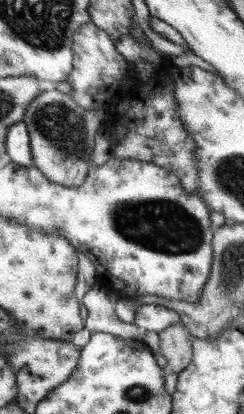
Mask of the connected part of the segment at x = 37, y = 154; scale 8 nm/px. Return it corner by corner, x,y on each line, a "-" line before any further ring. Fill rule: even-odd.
57,89
41,91
27,106
22,120
29,133
29,146
33,164
49,181
67,188
80,187
89,168
95,144
95,134
102,128
107,117
103,110
85,110
71,97

